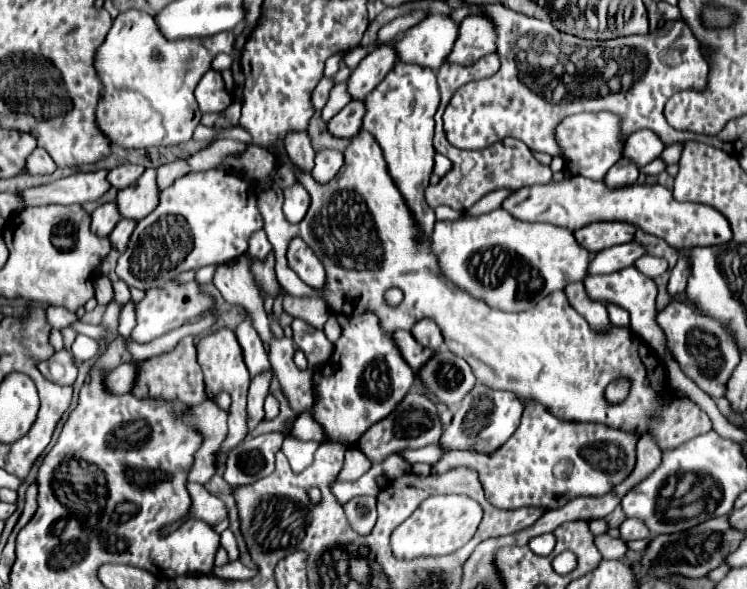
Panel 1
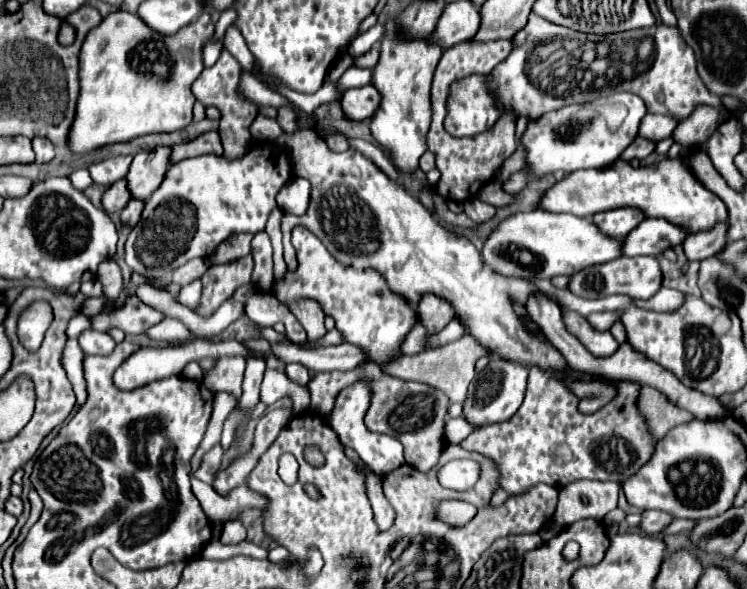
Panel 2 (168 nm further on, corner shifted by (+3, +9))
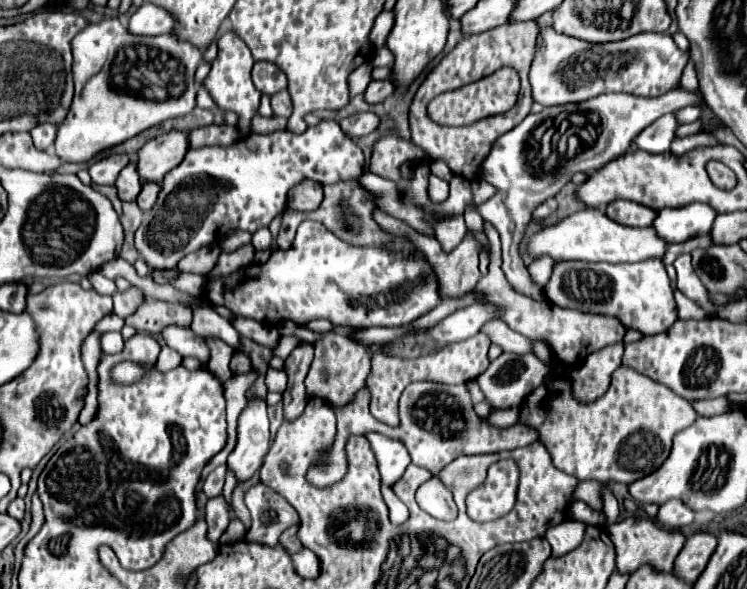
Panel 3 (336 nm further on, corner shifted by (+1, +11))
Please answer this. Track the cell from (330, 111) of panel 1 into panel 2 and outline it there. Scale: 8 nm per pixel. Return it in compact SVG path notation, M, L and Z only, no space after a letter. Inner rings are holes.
M352 66L352 68L348 68L348 70L342 74L340 86L344 86L344 90L348 90L348 88L356 88L356 86L370 84L370 80L372 80L372 70Z

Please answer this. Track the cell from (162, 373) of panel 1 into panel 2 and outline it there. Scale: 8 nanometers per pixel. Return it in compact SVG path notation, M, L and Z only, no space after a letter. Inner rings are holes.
M250 254L236 262L212 266L208 274L204 274L202 278L204 290L202 290L202 306L198 308L198 314L212 316L224 300L232 298L238 286L250 282L252 268L254 268L254 260Z

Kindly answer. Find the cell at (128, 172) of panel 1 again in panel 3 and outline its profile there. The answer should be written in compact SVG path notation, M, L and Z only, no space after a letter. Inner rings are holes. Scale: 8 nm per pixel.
M110 154L98 162L94 162L88 172L92 176L94 184L108 184L112 186L120 174L120 170L130 164L130 156L128 154Z

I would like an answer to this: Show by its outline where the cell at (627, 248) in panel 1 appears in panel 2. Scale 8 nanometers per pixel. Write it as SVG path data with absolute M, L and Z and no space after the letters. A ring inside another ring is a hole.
M646 218L624 238L624 256L658 256L686 240L688 232L664 218Z

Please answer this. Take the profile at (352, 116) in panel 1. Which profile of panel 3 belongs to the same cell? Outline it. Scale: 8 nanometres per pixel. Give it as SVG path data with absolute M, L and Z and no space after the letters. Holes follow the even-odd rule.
M372 80L364 92L364 100L368 104L378 104L378 102L384 102L392 92L394 92L394 86L390 80Z

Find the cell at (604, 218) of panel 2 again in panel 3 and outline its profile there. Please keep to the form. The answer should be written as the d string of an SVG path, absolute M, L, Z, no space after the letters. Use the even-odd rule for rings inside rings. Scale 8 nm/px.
M618 200L612 202L606 208L606 214L610 216L610 220L618 220L618 224L626 224L626 226L634 226L634 228L644 228L650 226L654 222L656 210L646 208L638 202L630 202L630 200Z

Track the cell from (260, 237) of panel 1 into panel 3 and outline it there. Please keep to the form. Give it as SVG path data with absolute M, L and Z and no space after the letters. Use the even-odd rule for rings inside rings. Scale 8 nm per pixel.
M260 228L258 232L252 234L252 246L256 250L268 250L270 244L272 244L272 236L270 236L268 228Z

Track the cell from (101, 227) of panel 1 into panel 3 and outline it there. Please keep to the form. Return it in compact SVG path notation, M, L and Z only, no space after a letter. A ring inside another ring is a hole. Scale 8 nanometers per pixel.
M128 164L128 166L120 172L120 176L118 176L118 180L116 180L118 198L120 198L122 202L134 202L136 196L138 196L138 192L140 192L140 188L142 188L142 182L140 182L140 176L138 176L138 172L136 172L136 166L134 166L134 164Z

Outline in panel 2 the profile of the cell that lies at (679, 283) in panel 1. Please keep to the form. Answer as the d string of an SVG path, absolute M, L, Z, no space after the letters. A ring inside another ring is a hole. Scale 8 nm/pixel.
M714 224L710 230L700 230L684 240L684 254L688 260L704 260L716 256L728 242L728 224Z

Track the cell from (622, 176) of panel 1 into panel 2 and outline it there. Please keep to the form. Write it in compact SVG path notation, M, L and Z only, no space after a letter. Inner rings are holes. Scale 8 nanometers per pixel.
M636 136L636 140L624 150L624 154L620 158L626 160L626 162L630 162L632 158L642 160L642 158L648 158L654 152L654 148L656 148L656 142L652 142L648 138L642 138L642 136Z

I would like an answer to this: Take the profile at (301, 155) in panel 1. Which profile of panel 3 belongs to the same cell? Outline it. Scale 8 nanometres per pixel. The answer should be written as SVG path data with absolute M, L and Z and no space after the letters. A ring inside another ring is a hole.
M288 90L276 92L276 94L272 96L272 110L274 110L274 116L290 118L290 114L292 114L292 100L290 100Z

